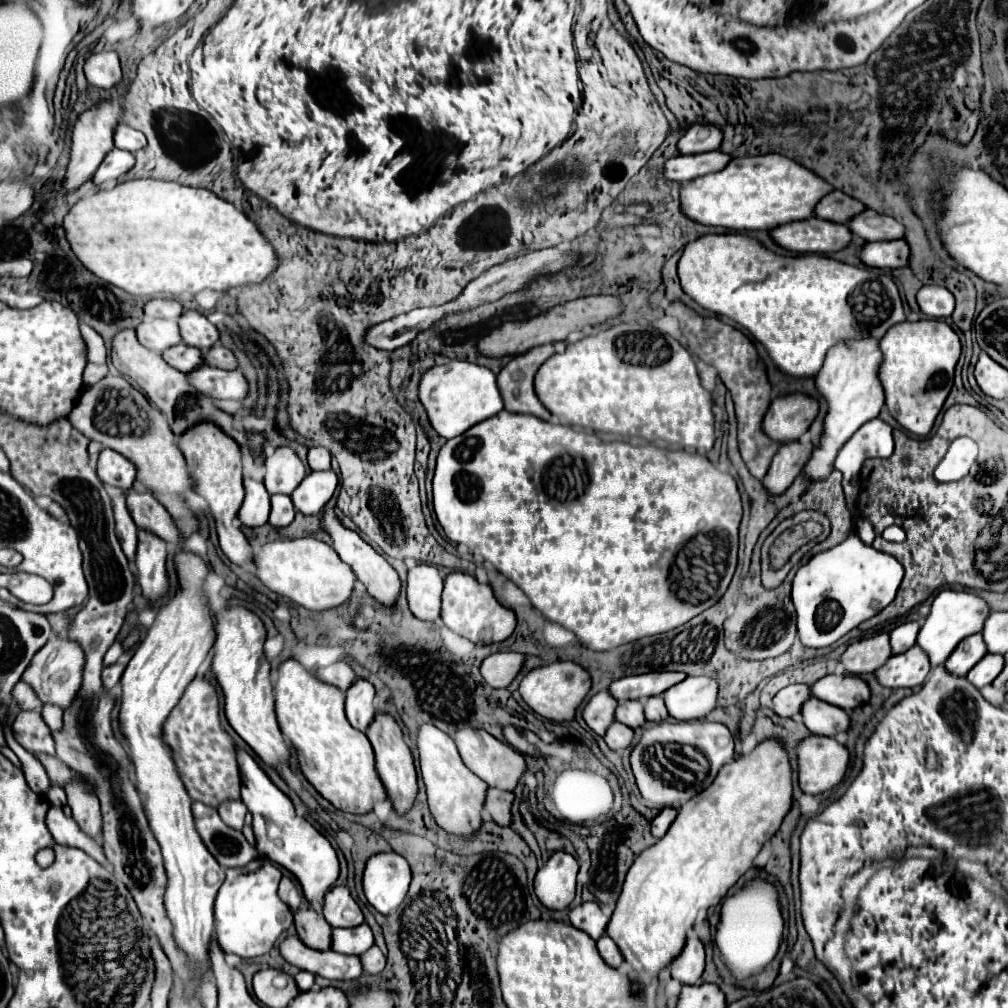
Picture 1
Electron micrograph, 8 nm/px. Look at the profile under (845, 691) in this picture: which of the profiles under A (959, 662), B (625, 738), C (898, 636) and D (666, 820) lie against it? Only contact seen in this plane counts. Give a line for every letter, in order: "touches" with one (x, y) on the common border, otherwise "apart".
A: apart
B: apart
C: apart
D: apart

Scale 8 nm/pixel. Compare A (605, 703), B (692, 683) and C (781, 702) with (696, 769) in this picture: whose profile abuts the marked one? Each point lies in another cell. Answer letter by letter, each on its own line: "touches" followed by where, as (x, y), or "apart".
A: apart
B: touches (697, 718)
C: apart

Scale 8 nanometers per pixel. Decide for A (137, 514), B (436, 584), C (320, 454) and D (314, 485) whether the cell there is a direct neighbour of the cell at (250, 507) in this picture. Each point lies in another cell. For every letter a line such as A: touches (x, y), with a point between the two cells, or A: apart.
A: apart
B: apart
C: apart
D: apart

